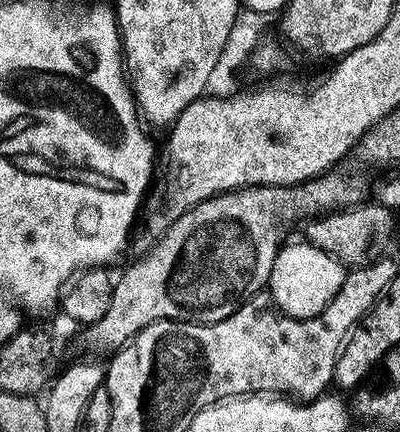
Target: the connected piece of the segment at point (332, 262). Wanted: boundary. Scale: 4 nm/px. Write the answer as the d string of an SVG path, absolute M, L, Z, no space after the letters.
M301 241L294 247L289 246L282 246L275 261L275 269L271 273L268 290L273 291L272 302L278 312L287 314L293 319L316 319L343 289L347 267L335 256L328 255L323 249L314 247L308 241Z

